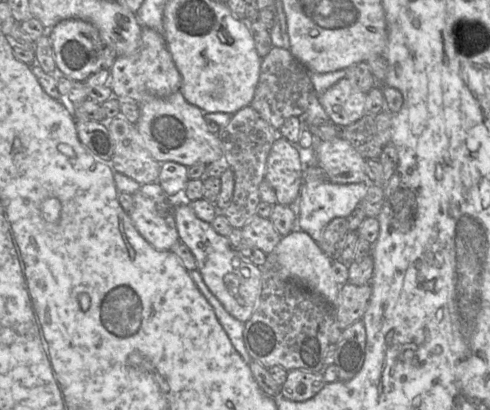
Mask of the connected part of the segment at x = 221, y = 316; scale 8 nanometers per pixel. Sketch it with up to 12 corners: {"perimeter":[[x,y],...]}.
{"perimeter":[[198,269],[188,272],[212,307],[233,347],[249,364],[245,323],[226,311],[209,290]]}

